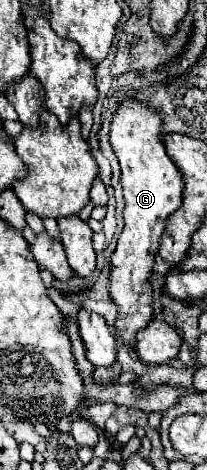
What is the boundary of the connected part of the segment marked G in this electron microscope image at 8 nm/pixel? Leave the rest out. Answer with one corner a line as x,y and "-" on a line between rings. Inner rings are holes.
127,99
119,107
111,123
109,141
121,165
121,187
125,195
125,227
111,255
113,269
109,273
109,297
119,309
115,329
125,345
135,349
137,331
153,321
153,289
149,285
149,277
155,265
159,239
165,231
165,221
181,205
183,177
165,153
159,115
143,103

